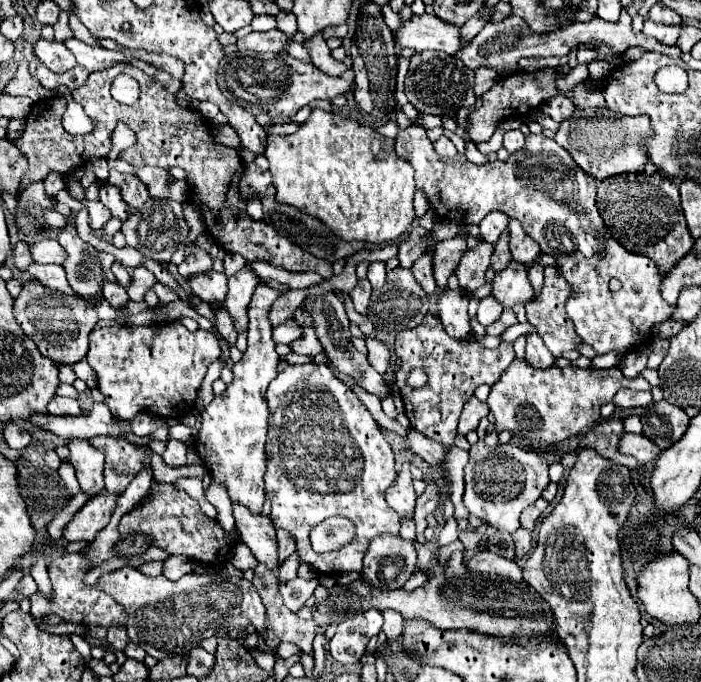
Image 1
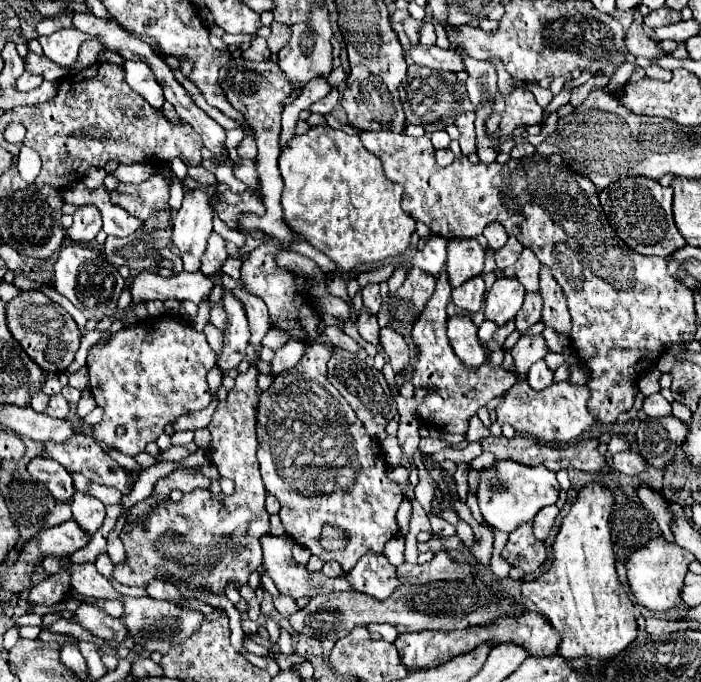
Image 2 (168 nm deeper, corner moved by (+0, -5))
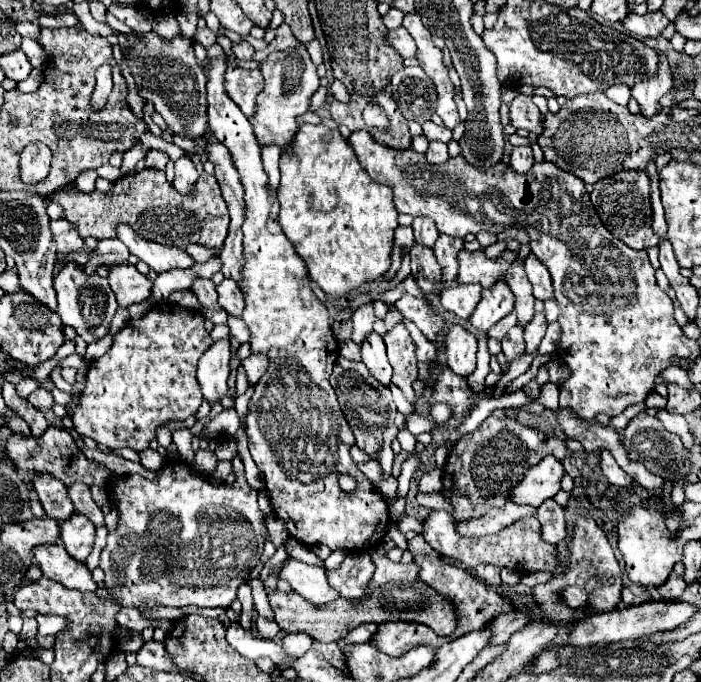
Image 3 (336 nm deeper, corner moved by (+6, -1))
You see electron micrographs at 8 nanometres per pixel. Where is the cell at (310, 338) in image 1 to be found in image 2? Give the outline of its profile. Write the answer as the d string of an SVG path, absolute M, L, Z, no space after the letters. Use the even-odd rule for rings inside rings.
M290 340L286 346L276 350L276 356L272 360L272 376L280 374L288 368L294 368L302 360L304 350L306 350L306 344L300 340Z

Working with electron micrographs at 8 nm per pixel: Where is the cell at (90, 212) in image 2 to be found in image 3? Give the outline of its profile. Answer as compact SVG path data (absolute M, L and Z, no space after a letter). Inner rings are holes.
M50 220L50 232L52 238L56 242L56 254L70 254L70 252L78 252L84 246L84 240L78 238L78 232L74 230L74 226L70 226L70 222L66 220Z

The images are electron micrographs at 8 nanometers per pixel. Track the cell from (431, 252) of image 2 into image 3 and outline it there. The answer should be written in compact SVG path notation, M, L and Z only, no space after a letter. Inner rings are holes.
M424 216L414 218L412 228L414 228L414 238L424 246L434 246L434 242L438 240L440 232L436 230L436 224L430 218L424 218Z

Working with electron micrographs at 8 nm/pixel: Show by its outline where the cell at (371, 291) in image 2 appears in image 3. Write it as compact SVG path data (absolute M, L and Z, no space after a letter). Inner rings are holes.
M366 304L366 306L360 306L356 312L354 312L354 316L352 316L352 326L354 326L354 330L352 330L352 340L358 344L358 346L362 346L362 342L366 340L366 336L372 332L372 324L374 324L374 310L372 310L372 306L370 304Z

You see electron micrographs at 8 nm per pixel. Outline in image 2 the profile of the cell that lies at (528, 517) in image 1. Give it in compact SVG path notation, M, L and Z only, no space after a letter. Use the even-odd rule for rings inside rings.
M546 506L546 508L540 510L540 514L534 516L534 520L532 520L532 532L534 532L534 538L546 540L548 532L550 532L550 528L552 528L556 516L558 516L558 512L560 512L560 510L558 510L556 506Z

